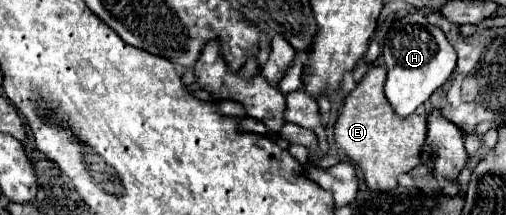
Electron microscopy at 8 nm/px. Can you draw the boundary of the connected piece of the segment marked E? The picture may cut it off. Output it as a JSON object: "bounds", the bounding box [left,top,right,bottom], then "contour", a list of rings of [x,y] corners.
{"bounds":[334,66,426,190],"contour":[[[372,66],[356,88],[346,96],[340,116],[334,126],[334,140],[354,164],[364,172],[364,182],[370,190],[392,190],[398,186],[398,176],[410,172],[420,164],[420,150],[426,138],[426,106],[412,112],[408,118],[400,118],[390,108],[384,96],[386,70]]]}

